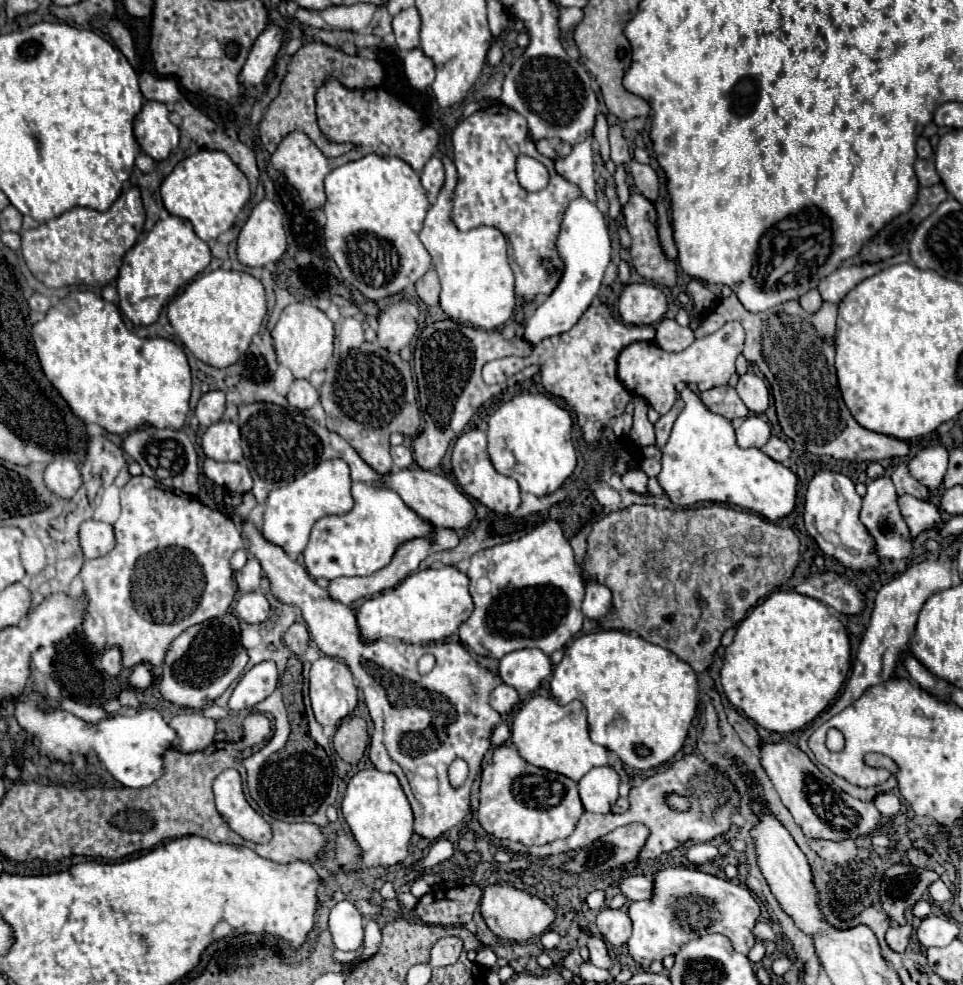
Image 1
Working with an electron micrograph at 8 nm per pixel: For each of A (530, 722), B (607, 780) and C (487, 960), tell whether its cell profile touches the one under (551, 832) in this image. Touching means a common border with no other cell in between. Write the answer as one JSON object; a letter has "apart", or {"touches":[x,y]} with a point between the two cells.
{"A":{"touches":[541,767]},"B":{"touches":[580,797]},"C":"apart"}

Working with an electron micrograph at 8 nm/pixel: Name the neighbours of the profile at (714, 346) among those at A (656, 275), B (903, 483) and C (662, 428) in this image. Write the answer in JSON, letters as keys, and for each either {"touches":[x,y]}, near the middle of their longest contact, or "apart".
{"A":"apart","B":"apart","C":{"touches":[671,407]}}

